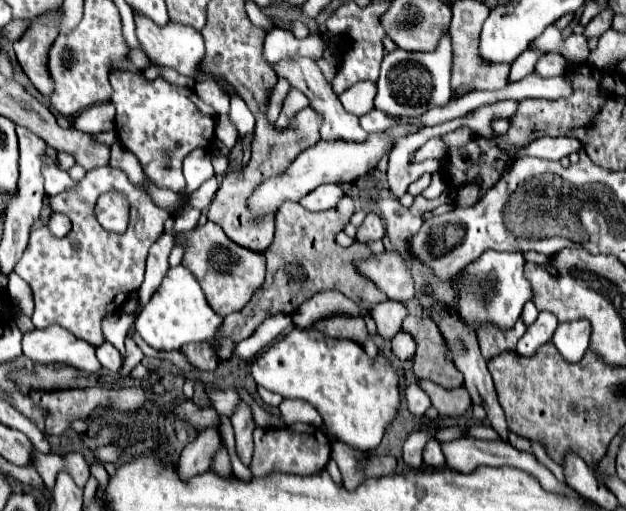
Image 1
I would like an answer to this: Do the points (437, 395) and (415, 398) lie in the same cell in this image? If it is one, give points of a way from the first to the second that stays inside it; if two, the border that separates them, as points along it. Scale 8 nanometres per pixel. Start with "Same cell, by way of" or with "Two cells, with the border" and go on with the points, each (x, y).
Two cells, with the border (416, 382), (419, 385), (419, 388), (422, 389), (422, 391), (424, 391), (426, 395), (428, 395), (429, 400), (431, 401), (431, 406)

